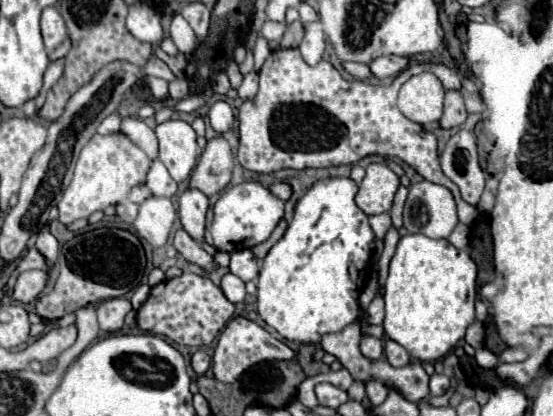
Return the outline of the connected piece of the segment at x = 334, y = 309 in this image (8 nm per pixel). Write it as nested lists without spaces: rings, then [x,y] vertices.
[[[334,177],[334,179],[322,179],[322,181],[316,181],[308,193],[296,203],[296,209],[294,209],[294,219],[290,221],[284,237],[268,251],[264,263],[262,263],[262,269],[260,269],[260,277],[258,277],[258,313],[260,317],[264,319],[266,325],[270,325],[272,329],[276,329],[284,339],[288,341],[294,341],[294,343],[320,343],[320,337],[326,335],[326,333],[336,333],[340,329],[344,329],[346,325],[350,325],[356,317],[358,317],[358,295],[360,295],[360,283],[352,277],[350,273],[350,263],[355,260],[355,256],[369,256],[369,245],[374,240],[374,233],[368,222],[368,215],[354,203],[354,197],[358,193],[358,185],[352,181],[352,179],[346,179],[346,177]]]

